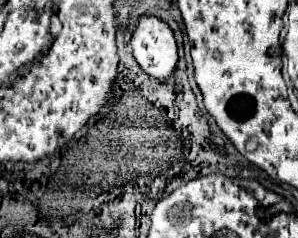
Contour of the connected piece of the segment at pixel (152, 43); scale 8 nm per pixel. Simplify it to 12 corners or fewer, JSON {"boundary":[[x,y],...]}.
{"boundary":[[142,16],[130,44],[136,62],[160,82],[178,68],[166,22]]}

